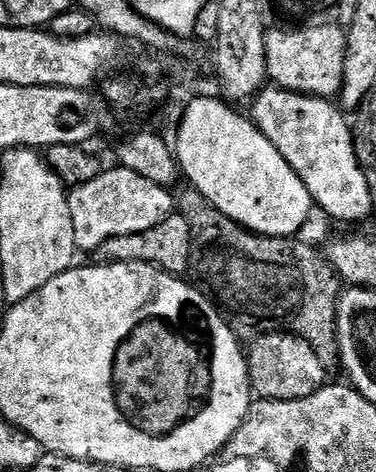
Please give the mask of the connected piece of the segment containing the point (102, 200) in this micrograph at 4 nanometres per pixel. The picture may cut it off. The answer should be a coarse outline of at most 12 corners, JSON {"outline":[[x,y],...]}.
{"outline":[[125,167],[68,191],[74,241],[154,229],[174,195]]}

